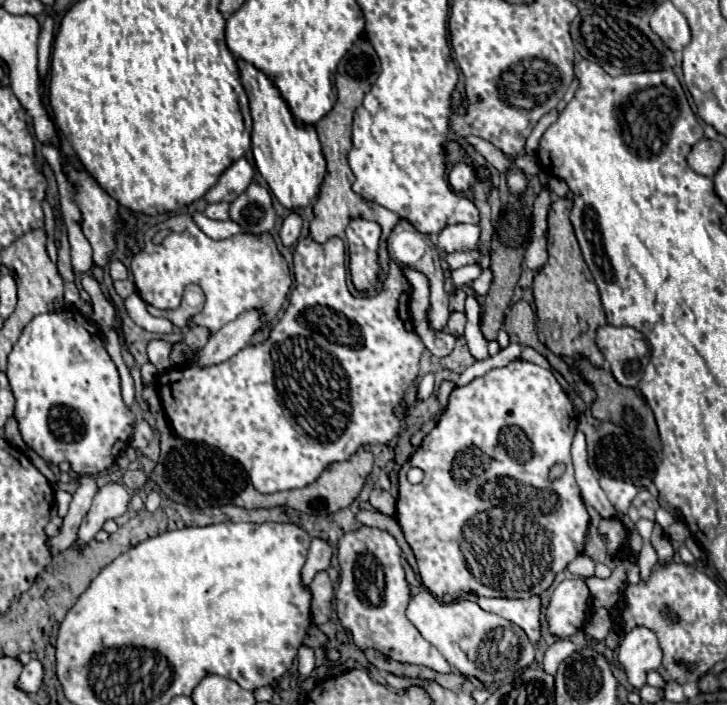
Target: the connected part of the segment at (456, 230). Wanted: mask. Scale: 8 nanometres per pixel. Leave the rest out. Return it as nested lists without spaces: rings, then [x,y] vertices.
[[[452,224],[438,234],[438,248],[442,252],[456,252],[476,248],[480,238],[478,224]]]

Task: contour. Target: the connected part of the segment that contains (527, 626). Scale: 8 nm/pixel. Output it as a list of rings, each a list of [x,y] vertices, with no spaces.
[[[532,596],[528,600],[478,598],[478,604],[482,610],[518,624],[532,642],[540,640],[540,596]]]

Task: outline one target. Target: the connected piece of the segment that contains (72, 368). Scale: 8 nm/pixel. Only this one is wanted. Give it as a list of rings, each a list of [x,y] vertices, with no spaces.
[[[48,312],[32,318],[8,356],[6,376],[16,396],[14,416],[22,438],[46,462],[60,464],[68,460],[78,476],[88,476],[110,468],[118,454],[128,446],[134,428],[134,414],[122,402],[118,370],[104,348],[98,326],[80,312]]]

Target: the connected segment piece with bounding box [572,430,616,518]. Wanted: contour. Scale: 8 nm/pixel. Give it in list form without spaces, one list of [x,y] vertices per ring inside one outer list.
[[[578,430],[574,436],[572,444],[572,460],[574,460],[574,470],[576,470],[576,482],[582,490],[582,498],[586,504],[596,508],[604,518],[616,516],[616,510],[612,508],[610,500],[606,498],[604,490],[600,488],[599,478],[593,468],[588,464],[588,452],[586,452],[586,440],[584,434]]]

